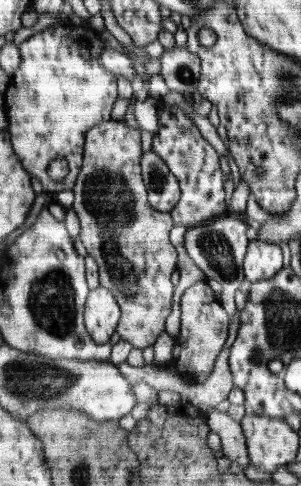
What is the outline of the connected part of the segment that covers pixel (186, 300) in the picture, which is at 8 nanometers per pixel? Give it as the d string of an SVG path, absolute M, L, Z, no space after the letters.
M201 276L205 280L199 280L195 282L191 287L188 287L180 299L181 310L181 325L179 328L179 334L174 339L173 354L171 354L171 360L163 364L157 364L157 367L173 367L176 371L179 371L190 383L202 384L209 377L213 371L215 365L215 359L219 355L223 345L227 343L229 339L229 313L225 309L221 296L217 297L217 289L213 289L213 285L209 285L209 279L205 276Z

